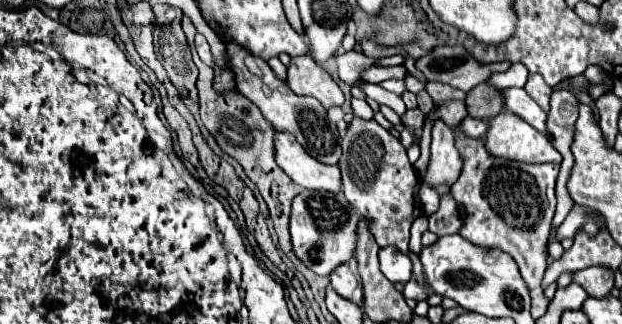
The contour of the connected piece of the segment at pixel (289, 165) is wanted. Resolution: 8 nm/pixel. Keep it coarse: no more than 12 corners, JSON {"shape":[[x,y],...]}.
{"shape":[[276,134],[276,162],[302,188],[340,192],[338,166]]}

